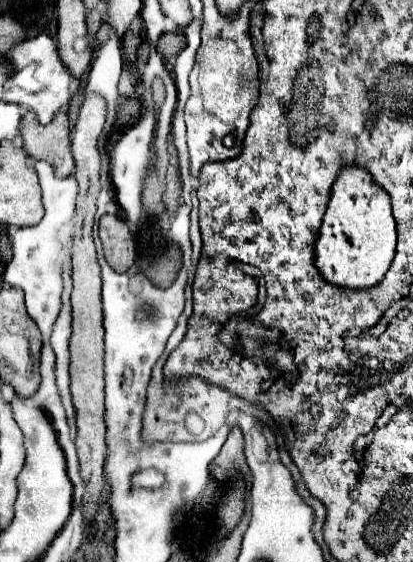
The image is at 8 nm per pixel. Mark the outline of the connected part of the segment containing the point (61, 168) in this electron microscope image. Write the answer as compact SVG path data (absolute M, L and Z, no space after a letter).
M28 111L22 117L20 133L24 149L32 159L52 163L58 177L74 173L74 157L70 153L70 121L66 113L58 113L50 125L40 125L36 115Z

